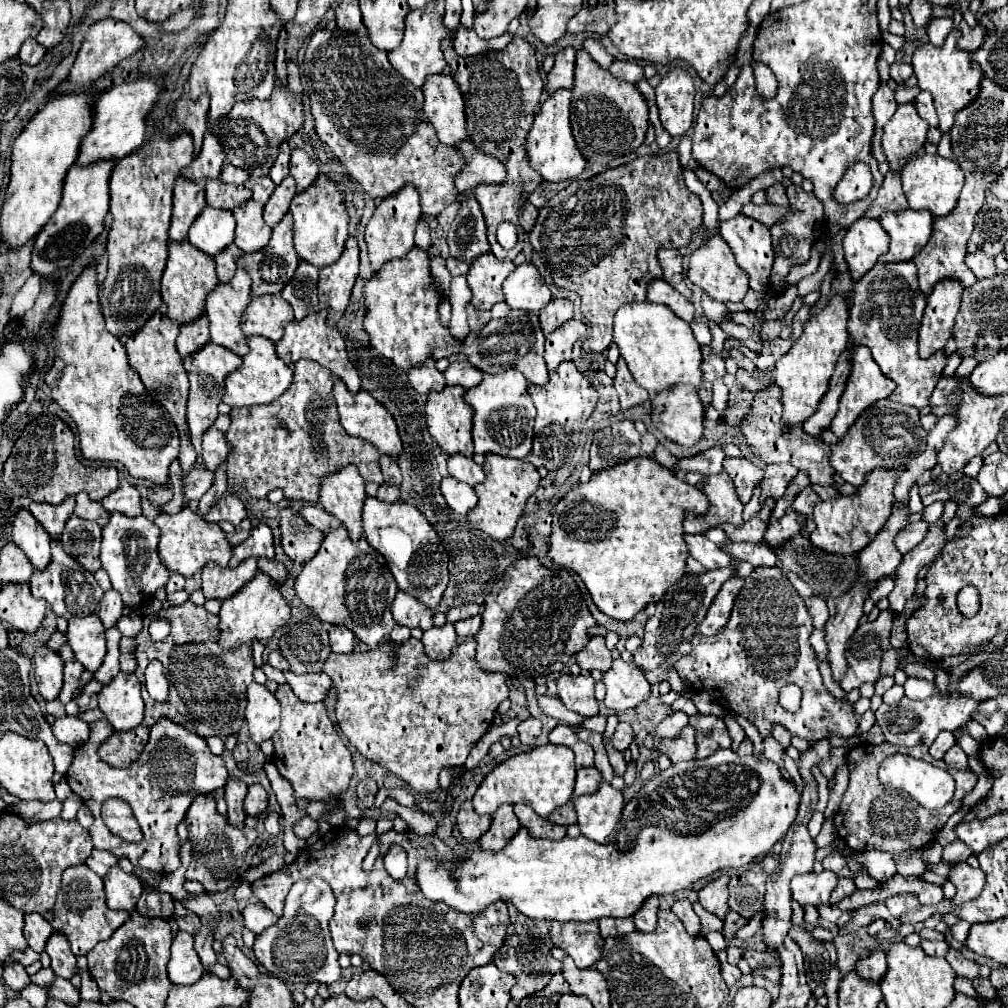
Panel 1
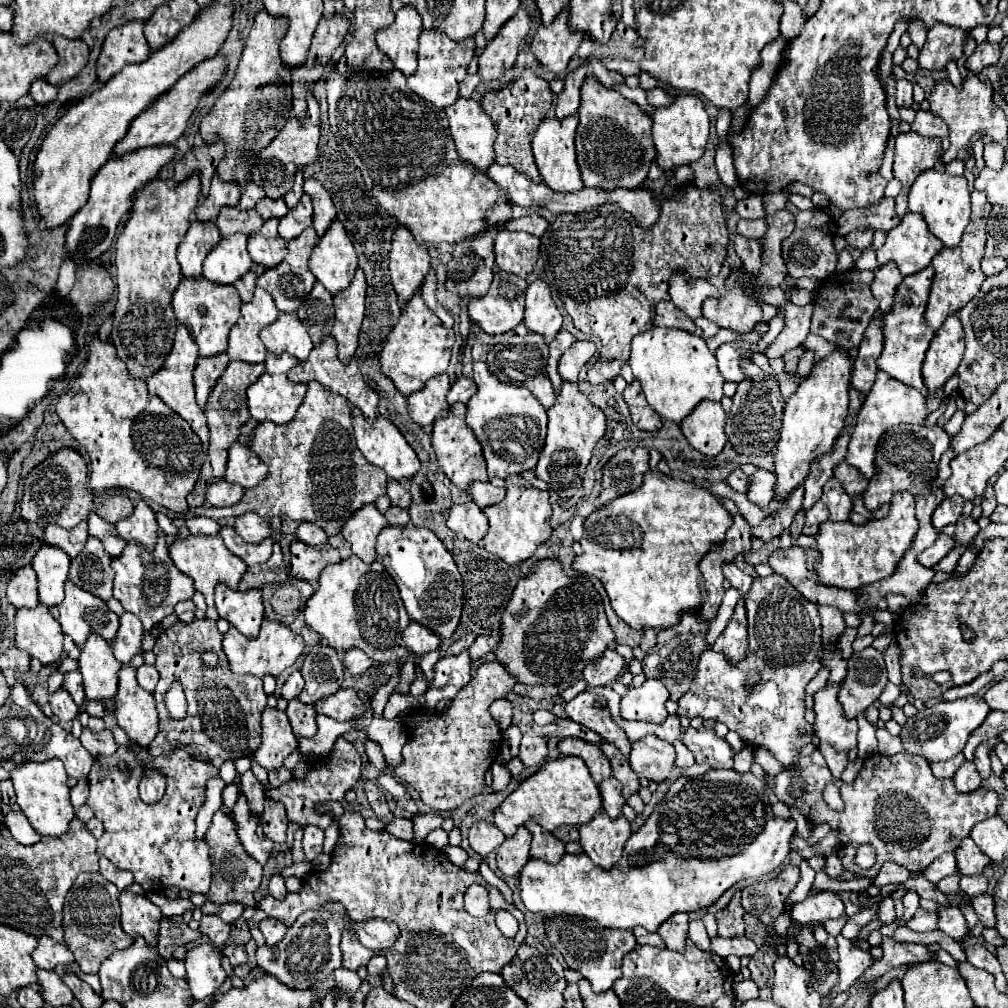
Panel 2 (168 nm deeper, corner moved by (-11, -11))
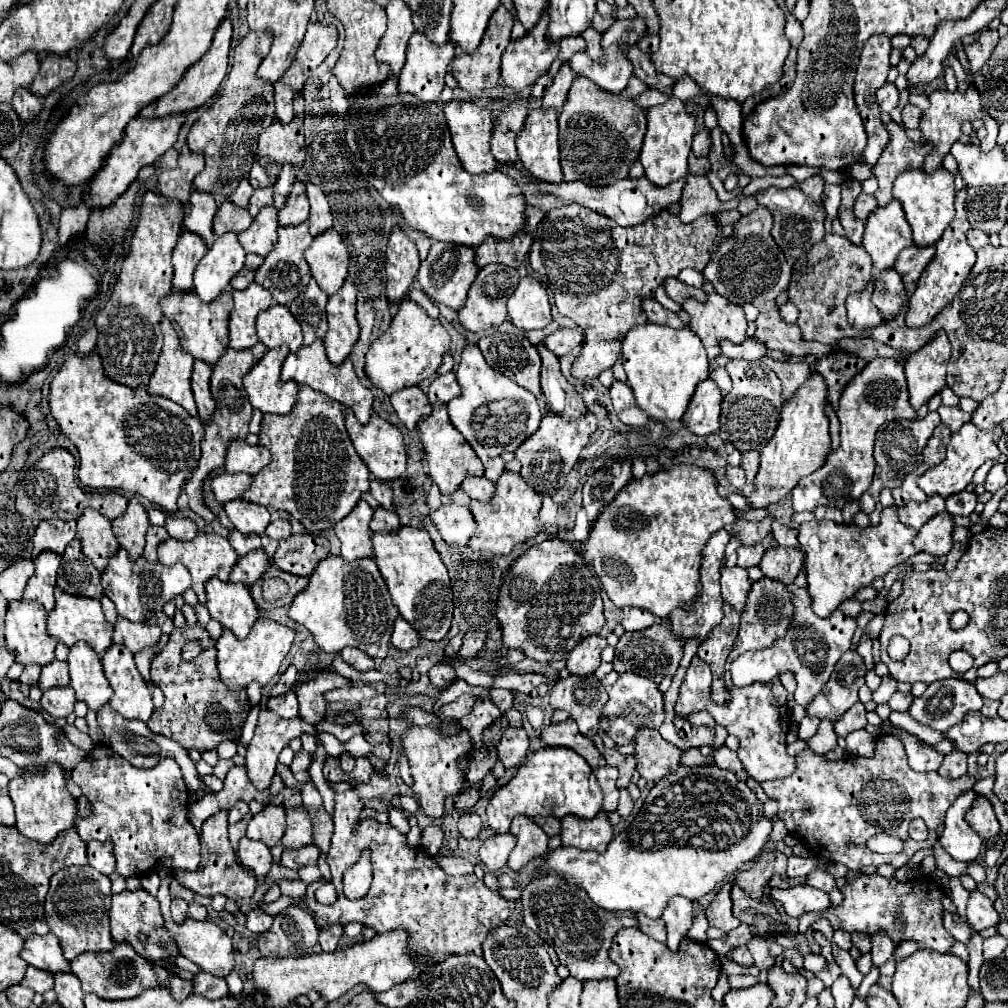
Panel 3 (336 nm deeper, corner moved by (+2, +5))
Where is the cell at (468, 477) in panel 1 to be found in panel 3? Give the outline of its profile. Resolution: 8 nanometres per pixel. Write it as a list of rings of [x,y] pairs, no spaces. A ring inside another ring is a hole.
[[[485,476],[481,478],[467,478],[463,484],[461,484],[461,490],[473,498],[473,500],[479,500],[479,502],[489,502],[495,494],[495,484],[489,482]]]

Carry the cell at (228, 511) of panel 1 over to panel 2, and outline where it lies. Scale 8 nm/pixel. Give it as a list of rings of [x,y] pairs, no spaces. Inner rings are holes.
[[[246,512],[246,514],[238,516],[234,522],[234,530],[238,536],[242,536],[246,542],[252,542],[252,544],[258,544],[270,536],[268,520],[254,512]]]

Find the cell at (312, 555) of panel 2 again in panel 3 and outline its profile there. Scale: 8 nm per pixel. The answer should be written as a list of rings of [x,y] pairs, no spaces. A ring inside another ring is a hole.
[[[293,534],[279,542],[273,564],[295,576],[311,576],[313,568],[329,556],[329,540],[315,534]]]

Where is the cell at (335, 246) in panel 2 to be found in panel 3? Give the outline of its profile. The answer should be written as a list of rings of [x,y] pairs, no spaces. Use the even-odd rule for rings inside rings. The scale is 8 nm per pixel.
[[[327,230],[313,238],[313,244],[305,250],[305,260],[325,294],[333,296],[333,292],[339,292],[341,284],[347,280],[349,254],[335,230]]]

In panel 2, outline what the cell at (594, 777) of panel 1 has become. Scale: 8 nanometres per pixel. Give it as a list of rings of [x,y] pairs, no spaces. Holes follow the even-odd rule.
[[[610,778],[610,780],[602,780],[602,782],[598,784],[598,788],[600,788],[604,812],[606,812],[610,818],[620,816],[622,804],[624,804],[624,798],[622,798],[622,794],[620,794],[622,784],[620,784],[616,778]]]

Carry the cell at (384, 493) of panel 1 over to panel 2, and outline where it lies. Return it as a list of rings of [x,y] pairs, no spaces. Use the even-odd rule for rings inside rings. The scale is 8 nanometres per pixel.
[[[390,506],[384,516],[386,516],[388,524],[392,524],[392,526],[406,526],[410,522],[410,516],[408,516],[406,508],[392,508]]]

